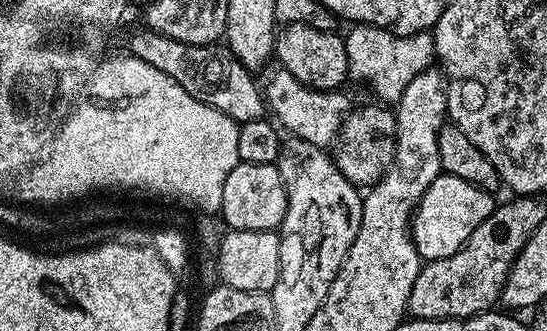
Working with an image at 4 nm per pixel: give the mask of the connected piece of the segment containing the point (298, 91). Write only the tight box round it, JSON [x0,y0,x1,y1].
[262,69,350,148]

